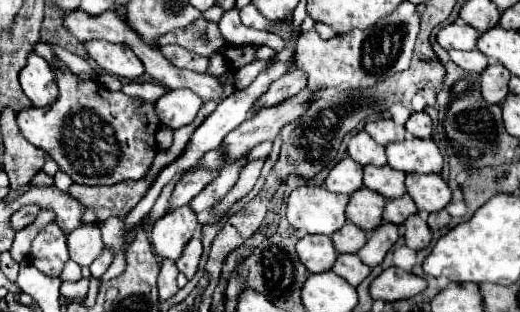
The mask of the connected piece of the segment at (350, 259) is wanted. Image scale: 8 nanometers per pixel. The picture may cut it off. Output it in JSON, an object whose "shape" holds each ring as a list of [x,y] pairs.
{"shape":[[[340,254],[332,270],[354,288],[370,274],[370,268],[366,268],[366,264],[362,264],[362,260],[358,260],[356,254],[346,254],[346,256]]]}

